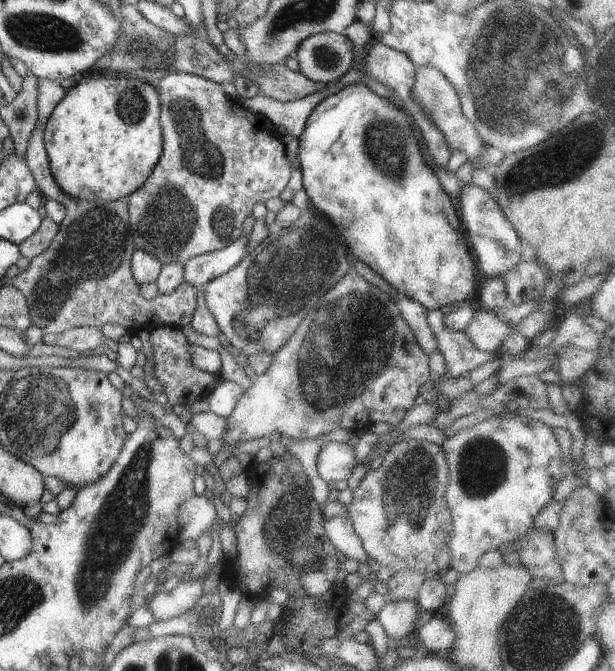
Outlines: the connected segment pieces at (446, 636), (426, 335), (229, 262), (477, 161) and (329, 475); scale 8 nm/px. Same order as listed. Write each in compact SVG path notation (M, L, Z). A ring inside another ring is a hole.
M432 615L432 619L426 624L418 625L416 636L423 640L423 644L429 649L429 652L435 654L445 654L450 651L456 643L456 634L452 625L444 618L438 618Z
M396 291L396 303L400 310L400 314L404 317L404 320L410 327L410 332L414 336L414 340L418 343L418 346L424 350L424 354L431 355L438 349L436 336L430 328L427 320L427 310L418 302L406 298L404 294L400 294Z
M241 236L222 250L187 260L184 264L183 282L199 289L234 268L248 252L248 238Z
M432 66L415 67L414 88L412 94L416 98L416 102L420 102L422 110L430 116L430 120L438 126L438 130L446 136L446 142L450 146L452 152L464 152L467 162L473 165L474 169L484 169L481 159L489 150L489 145L482 140L476 128L470 120L464 118L460 98L456 94L456 88L450 84L450 80L436 68Z
M354 441L347 443L329 442L318 454L317 468L324 481L347 481L357 466Z

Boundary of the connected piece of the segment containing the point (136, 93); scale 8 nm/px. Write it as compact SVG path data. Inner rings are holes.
M82 74L82 80L53 108L43 141L52 178L70 198L126 199L148 180L162 154L156 84L112 74Z

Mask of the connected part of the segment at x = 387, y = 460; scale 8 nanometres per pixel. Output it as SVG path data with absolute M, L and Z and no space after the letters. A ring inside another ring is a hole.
M406 438L390 447L384 454L384 462L380 468L367 471L360 486L353 490L352 503L347 506L348 518L362 542L365 554L377 560L382 567L389 566L394 573L416 569L424 570L433 577L446 572L451 562L448 540L452 536L453 519L445 500L449 484L449 467L442 446Z

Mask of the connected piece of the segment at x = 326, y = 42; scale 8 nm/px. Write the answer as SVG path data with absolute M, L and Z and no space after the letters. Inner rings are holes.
M332 32L305 38L296 49L300 73L319 84L332 83L344 76L354 62L354 46L348 37Z

